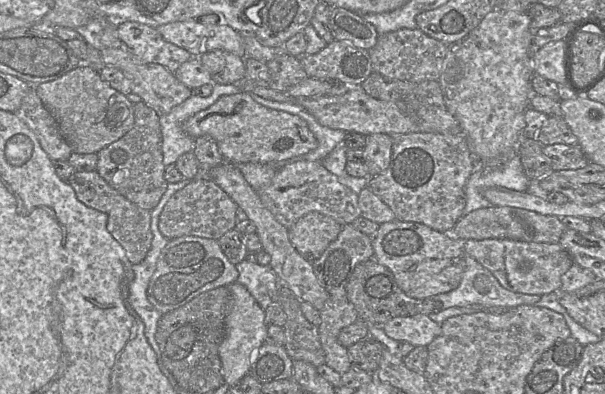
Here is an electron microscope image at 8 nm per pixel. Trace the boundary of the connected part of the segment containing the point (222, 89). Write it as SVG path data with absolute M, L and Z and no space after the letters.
M214 84L210 96L199 97L193 94L169 113L160 116L164 166L176 164L181 155L193 151L195 139L186 134L183 129L183 125L188 118L209 108L222 96L240 92L238 84Z

